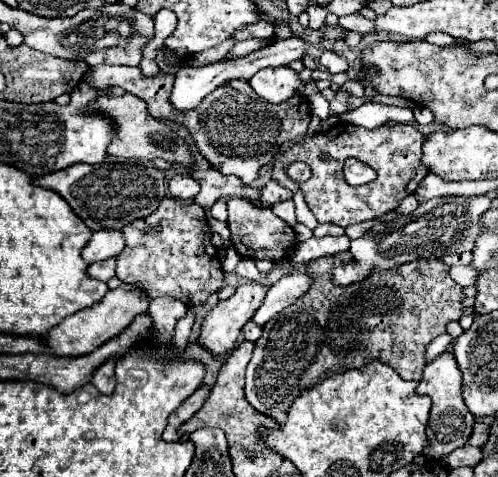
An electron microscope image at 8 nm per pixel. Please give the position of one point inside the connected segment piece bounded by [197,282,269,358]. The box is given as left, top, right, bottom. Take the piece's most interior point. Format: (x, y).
(221, 327)

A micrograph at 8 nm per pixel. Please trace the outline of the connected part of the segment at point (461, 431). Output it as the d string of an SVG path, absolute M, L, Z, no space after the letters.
M445 352L439 358L435 358L431 364L425 366L425 374L423 380L417 386L417 394L421 396L429 396L433 406L429 412L429 422L427 422L427 440L429 440L429 448L431 452L443 452L445 456L461 446L467 444L469 434L473 432L473 424L475 418L473 414L467 410L463 396L461 396L461 372L457 368L455 356Z

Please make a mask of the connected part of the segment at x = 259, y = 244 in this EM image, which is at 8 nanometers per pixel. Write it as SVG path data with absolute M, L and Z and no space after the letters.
M231 198L227 202L227 210L229 210L229 228L233 234L231 240L233 240L235 250L243 258L279 262L283 258L289 258L289 254L293 254L293 250L297 248L297 238L295 238L293 228L287 226L285 220L275 216L273 210L261 210L243 198Z

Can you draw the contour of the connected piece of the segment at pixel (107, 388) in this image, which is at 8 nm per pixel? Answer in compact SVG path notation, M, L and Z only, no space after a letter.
M115 358L107 360L103 366L99 366L93 374L91 384L101 392L101 394L111 394L115 388Z

